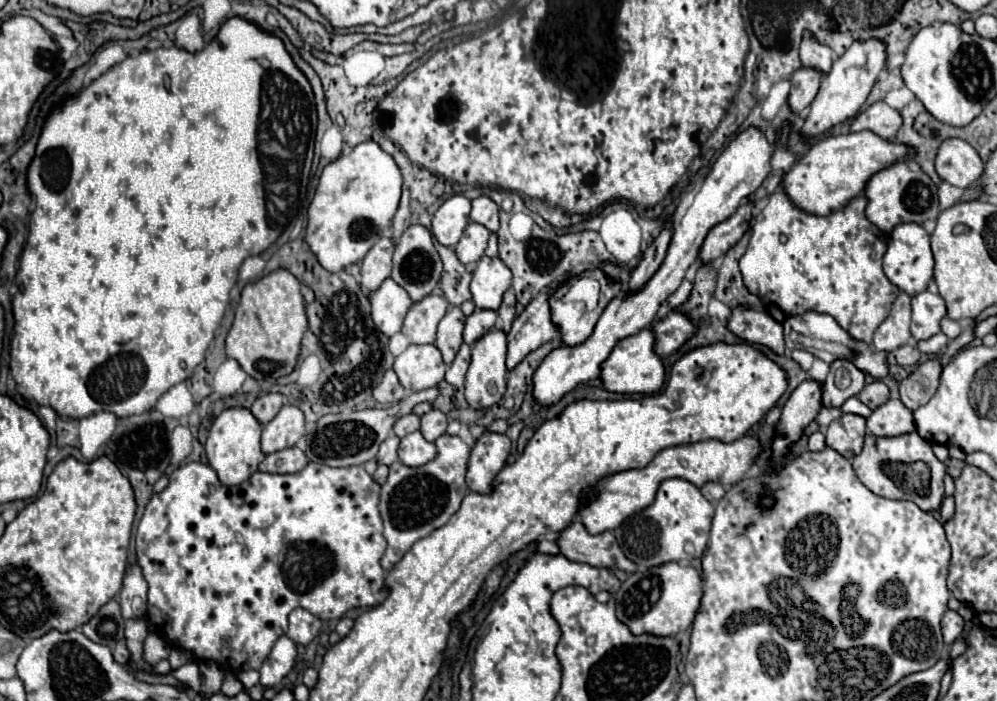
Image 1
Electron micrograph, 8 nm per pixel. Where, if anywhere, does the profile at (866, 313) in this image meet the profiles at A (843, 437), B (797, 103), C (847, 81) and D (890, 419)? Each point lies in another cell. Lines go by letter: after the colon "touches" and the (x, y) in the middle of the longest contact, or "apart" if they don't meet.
A: apart
B: apart
C: apart
D: apart

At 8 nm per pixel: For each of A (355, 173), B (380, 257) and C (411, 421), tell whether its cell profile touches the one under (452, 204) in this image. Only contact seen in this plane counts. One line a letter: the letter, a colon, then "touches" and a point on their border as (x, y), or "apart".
A: apart
B: apart
C: apart

